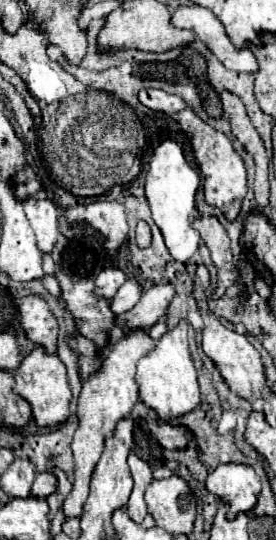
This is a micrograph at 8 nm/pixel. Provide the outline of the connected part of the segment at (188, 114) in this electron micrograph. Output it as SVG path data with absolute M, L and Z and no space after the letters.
M142 89L138 93L138 101L152 109L152 111L160 111L160 113L166 113L168 117L172 117L174 121L180 123L182 131L188 135L190 143L192 143L192 149L194 149L194 157L196 157L196 163L200 167L200 173L202 173L202 187L204 187L204 197L206 197L206 203L212 205L212 207L218 207L222 209L222 213L226 215L226 219L234 221L240 213L240 207L242 207L242 199L246 195L246 167L244 167L244 161L242 157L234 151L230 139L212 129L208 123L204 123L186 103L182 97L178 95L170 95L162 89Z

